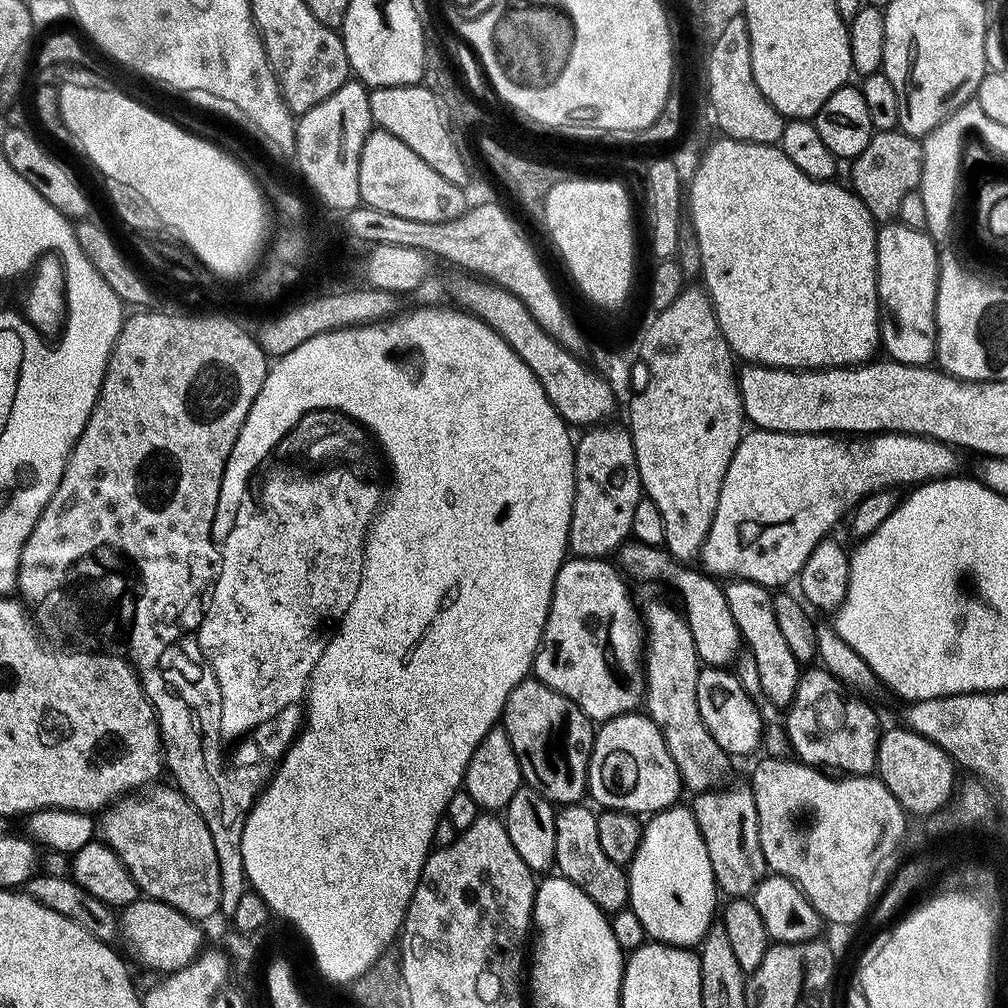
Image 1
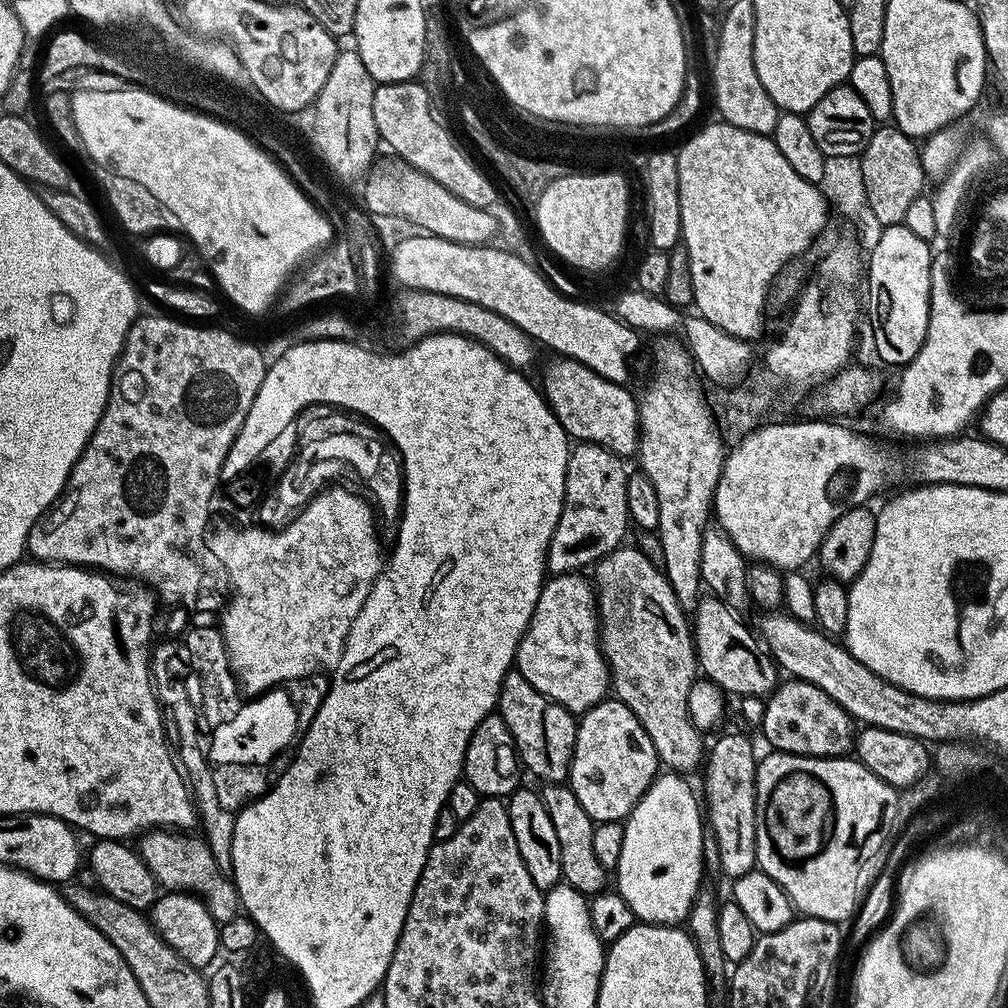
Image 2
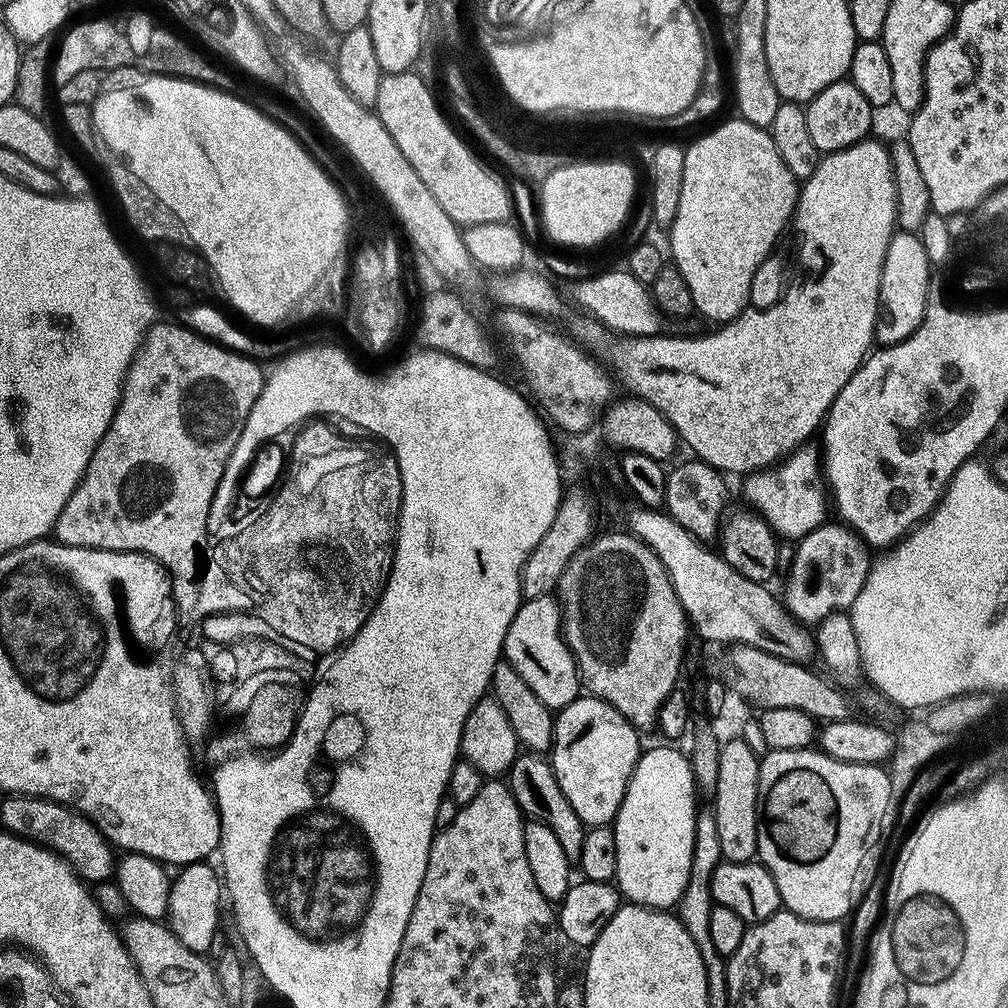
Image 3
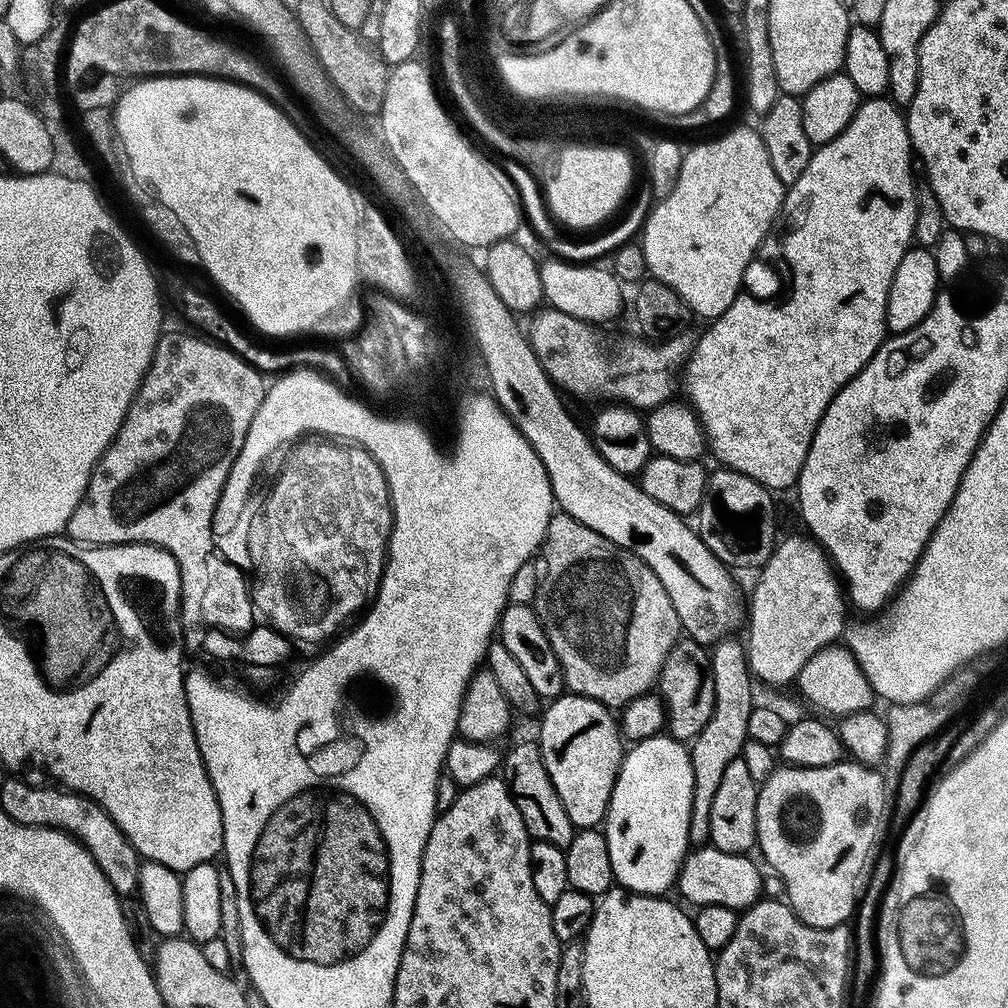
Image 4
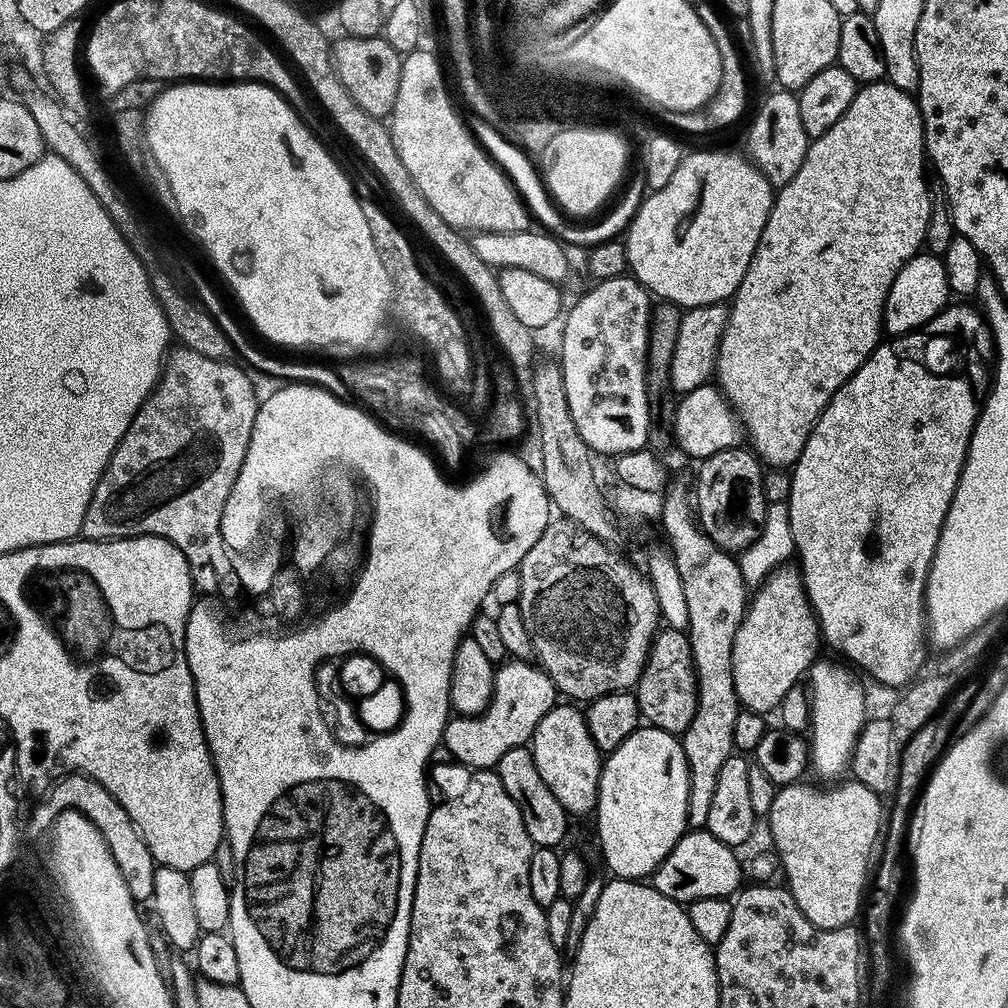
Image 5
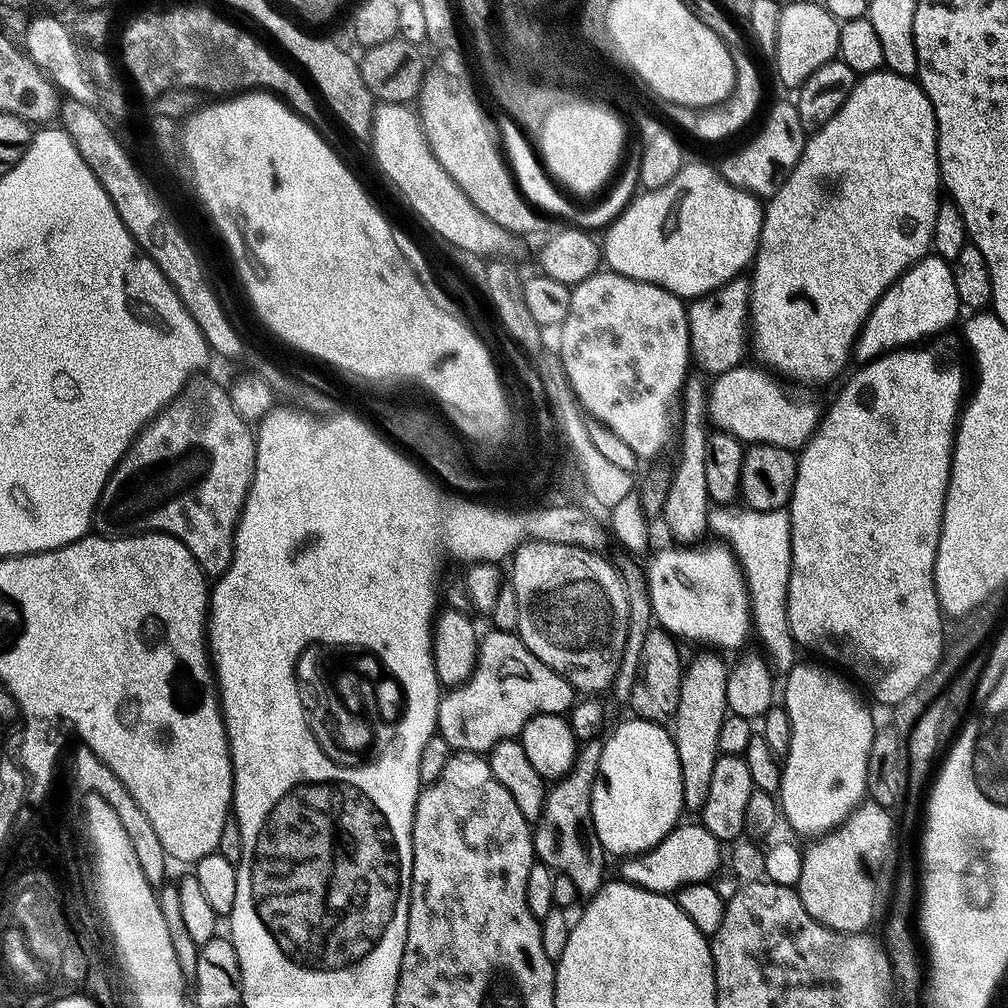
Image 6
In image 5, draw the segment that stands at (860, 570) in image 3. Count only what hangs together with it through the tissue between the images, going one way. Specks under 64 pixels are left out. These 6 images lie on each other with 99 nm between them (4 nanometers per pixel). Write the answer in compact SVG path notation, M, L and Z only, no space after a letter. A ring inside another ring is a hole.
M781 565L772 571L755 593L732 644L734 688L741 707L768 714L779 707L782 698L797 687L815 663L822 637L795 565Z

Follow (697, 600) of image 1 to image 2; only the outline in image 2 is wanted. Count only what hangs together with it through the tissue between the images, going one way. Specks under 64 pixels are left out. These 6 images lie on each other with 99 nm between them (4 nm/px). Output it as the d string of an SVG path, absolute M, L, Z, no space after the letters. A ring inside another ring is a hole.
M708 594L698 600L690 627L696 645L696 663L699 671L725 694L733 692L736 698L767 697L777 683L777 665L765 655L762 648L760 653L751 630L736 616L739 615L717 596Z

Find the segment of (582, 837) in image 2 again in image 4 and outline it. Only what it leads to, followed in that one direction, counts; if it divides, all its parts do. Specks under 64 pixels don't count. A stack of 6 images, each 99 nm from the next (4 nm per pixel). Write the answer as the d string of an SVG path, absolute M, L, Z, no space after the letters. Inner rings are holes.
M535 739L524 740L521 744L514 745L508 753L506 751L503 753L502 779L514 798L514 806L518 806L518 814L522 814L522 822L529 837L533 841L541 840L562 849L568 848L578 830L570 822L570 814L566 814L562 798L558 798L558 790L554 790L554 782L550 782L546 762Z

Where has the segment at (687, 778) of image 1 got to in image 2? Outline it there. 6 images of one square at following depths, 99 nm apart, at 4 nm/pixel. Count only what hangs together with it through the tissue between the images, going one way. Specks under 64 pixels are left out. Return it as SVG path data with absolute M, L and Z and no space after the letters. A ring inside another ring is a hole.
M621 546L594 565L594 591L598 609L598 640L610 673L615 699L622 701L646 730L661 765L680 774L688 774L701 767L706 756L706 744L700 741L702 732L688 716L690 690L698 676L696 645L689 619L680 607L678 598L661 565L636 548Z

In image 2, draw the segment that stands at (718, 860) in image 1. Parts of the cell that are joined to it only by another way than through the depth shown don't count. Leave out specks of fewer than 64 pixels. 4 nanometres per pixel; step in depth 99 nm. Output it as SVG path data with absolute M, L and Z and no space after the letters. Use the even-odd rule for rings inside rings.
M728 732L725 736L720 736L716 740L716 745L711 745L710 751L706 756L706 768L708 764L708 774L706 773L706 781L703 792L703 799L706 801L706 820L710 825L710 832L716 835L716 848L720 851L720 868L729 878L745 876L748 872L756 868L756 765L758 756L752 753L752 744L740 732Z

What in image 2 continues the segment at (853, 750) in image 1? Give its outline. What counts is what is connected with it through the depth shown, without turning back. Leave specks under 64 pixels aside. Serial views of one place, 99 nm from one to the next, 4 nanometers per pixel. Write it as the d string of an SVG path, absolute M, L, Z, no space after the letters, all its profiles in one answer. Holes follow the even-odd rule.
M795 678L785 681L766 700L762 731L768 739L767 747L795 756L847 757L854 748L854 721L847 710L810 682Z

